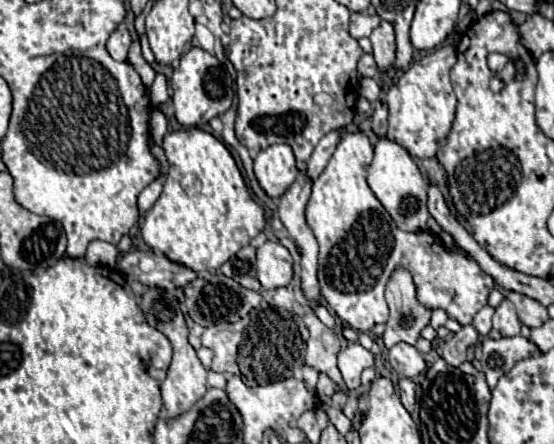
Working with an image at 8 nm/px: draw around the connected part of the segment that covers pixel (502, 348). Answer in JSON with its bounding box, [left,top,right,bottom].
[482,335,536,389]

